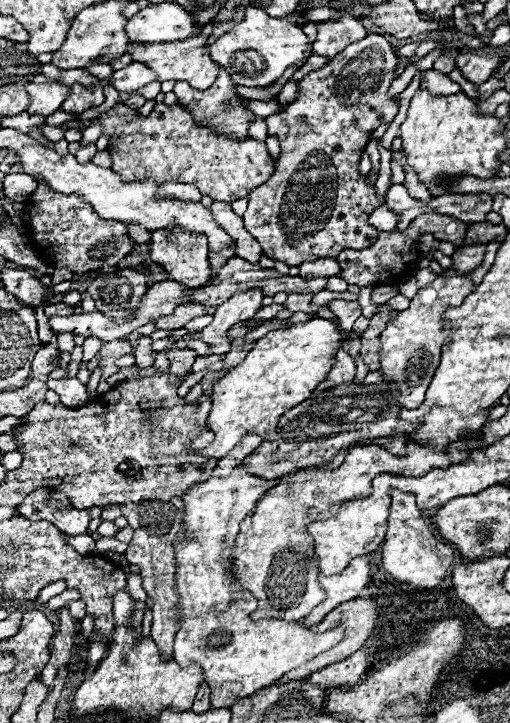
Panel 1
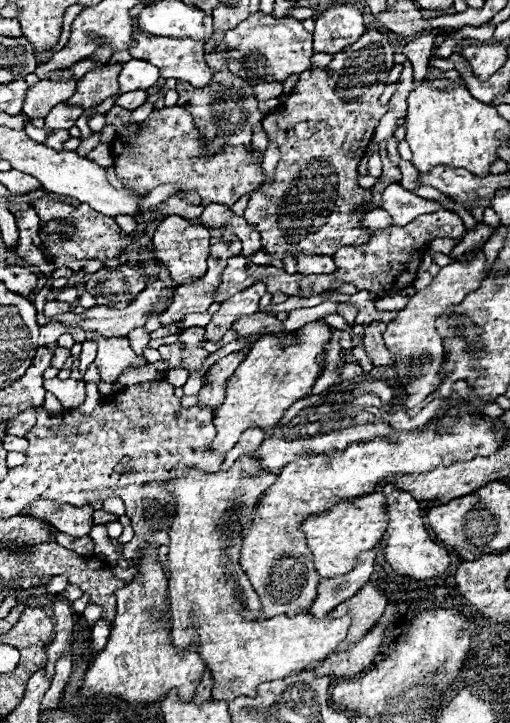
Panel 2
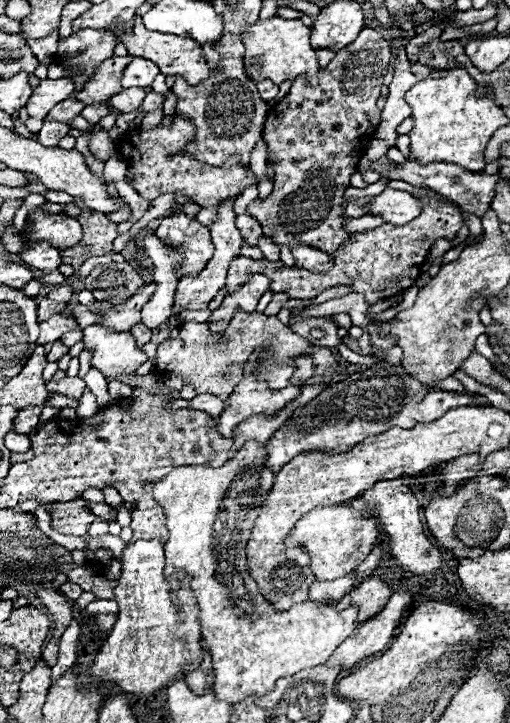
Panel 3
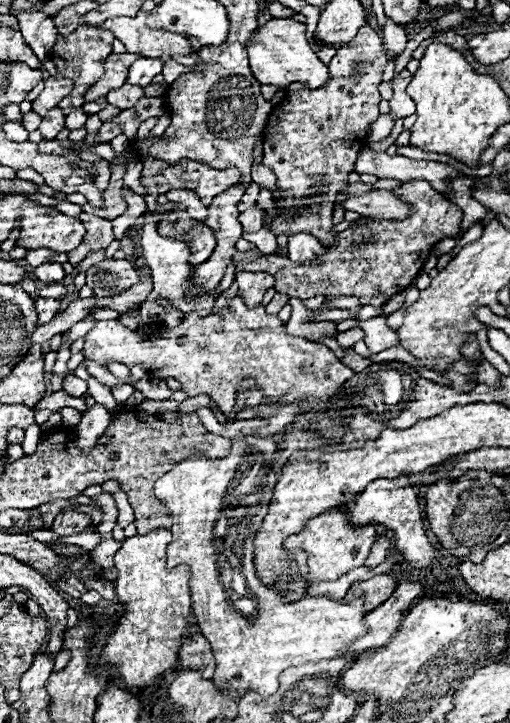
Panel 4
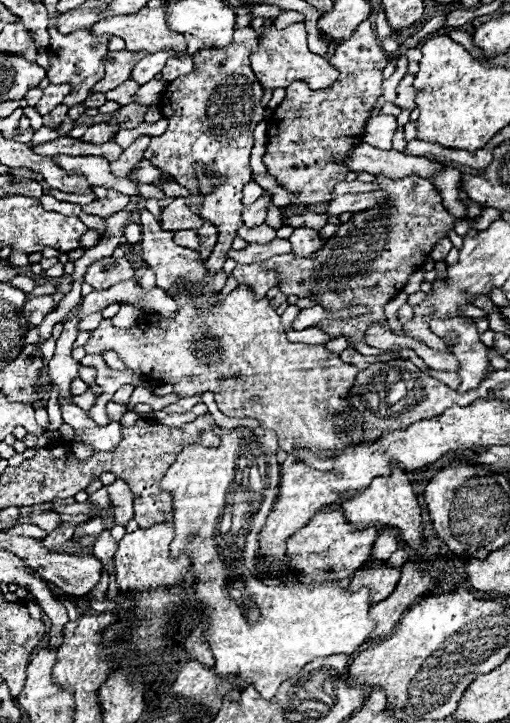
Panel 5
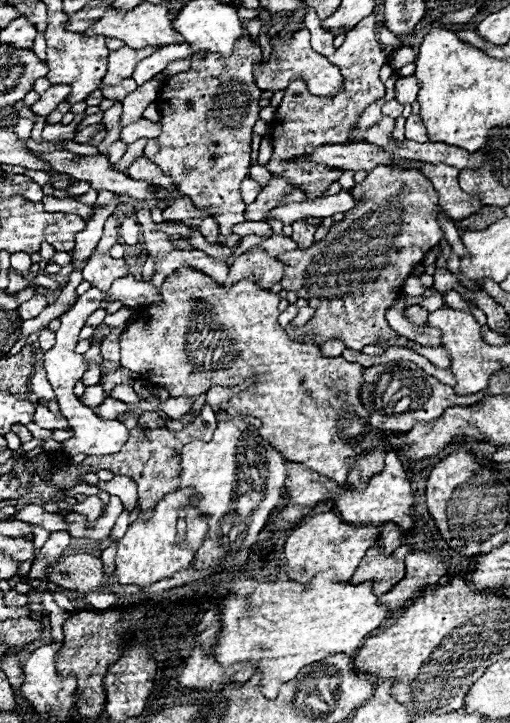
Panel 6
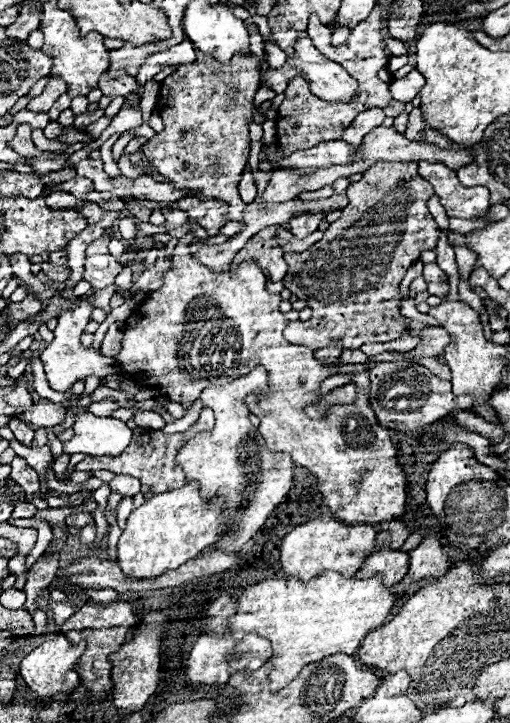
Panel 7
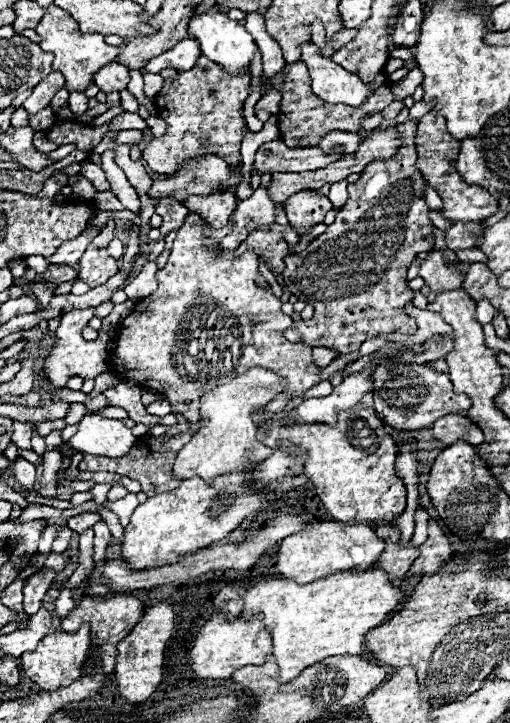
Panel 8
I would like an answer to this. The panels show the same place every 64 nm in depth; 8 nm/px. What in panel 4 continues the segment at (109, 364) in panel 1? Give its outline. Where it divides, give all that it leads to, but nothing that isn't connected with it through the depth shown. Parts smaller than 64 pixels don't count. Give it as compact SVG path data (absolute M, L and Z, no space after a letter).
M240 296L230 298L228 304L230 306L226 314L230 316L210 314L206 318L200 318L198 314L186 314L174 328L168 328L166 324L152 324L152 332L148 338L142 338L138 332L124 327L118 320L100 320L86 336L84 356L90 360L98 360L104 366L108 360L122 362L128 368L144 364L148 374L152 374L154 378L176 378L182 384L180 390L188 396L210 394L224 414L232 412L240 382L236 380L236 384L216 384L216 378L252 378L256 380L256 388L262 390L264 396L276 398L276 402L258 408L244 408L236 414L238 420L266 418L278 408L298 402L300 412L296 416L310 414L314 432L318 432L324 440L342 440L344 432L348 430L348 418L332 420L330 416L326 416L328 412L320 412L316 410L316 406L326 402L326 380L328 386L334 388L332 384L348 380L348 376L344 374L338 378L336 372L352 370L344 366L328 346L286 334L284 322L278 320L278 316L274 314L266 314L264 306L250 308Z

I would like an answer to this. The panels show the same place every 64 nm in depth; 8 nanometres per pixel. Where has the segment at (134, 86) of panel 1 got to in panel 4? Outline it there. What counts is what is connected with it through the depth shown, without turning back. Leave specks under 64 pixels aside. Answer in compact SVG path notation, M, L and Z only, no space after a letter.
M140 58L130 66L128 74L128 84L138 84L138 86L148 86L156 74L162 72L162 60L158 58Z

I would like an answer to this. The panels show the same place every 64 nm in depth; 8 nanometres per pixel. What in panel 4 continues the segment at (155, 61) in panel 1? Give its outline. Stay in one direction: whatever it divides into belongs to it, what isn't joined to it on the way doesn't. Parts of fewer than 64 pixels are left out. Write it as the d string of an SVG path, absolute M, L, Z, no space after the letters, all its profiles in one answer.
M140 10L134 18L128 18L128 16L116 16L116 18L110 18L106 20L104 24L100 24L102 30L110 30L114 32L114 36L118 40L122 40L122 44L126 46L126 50L130 54L140 54L140 56L150 56L150 58L162 58L164 62L168 60L176 60L178 64L182 66L196 66L200 62L200 58L196 56L196 52L190 48L188 40L184 36L178 36L178 34L172 34L172 32L166 32L162 28L150 28L146 24L150 12L144 12Z

